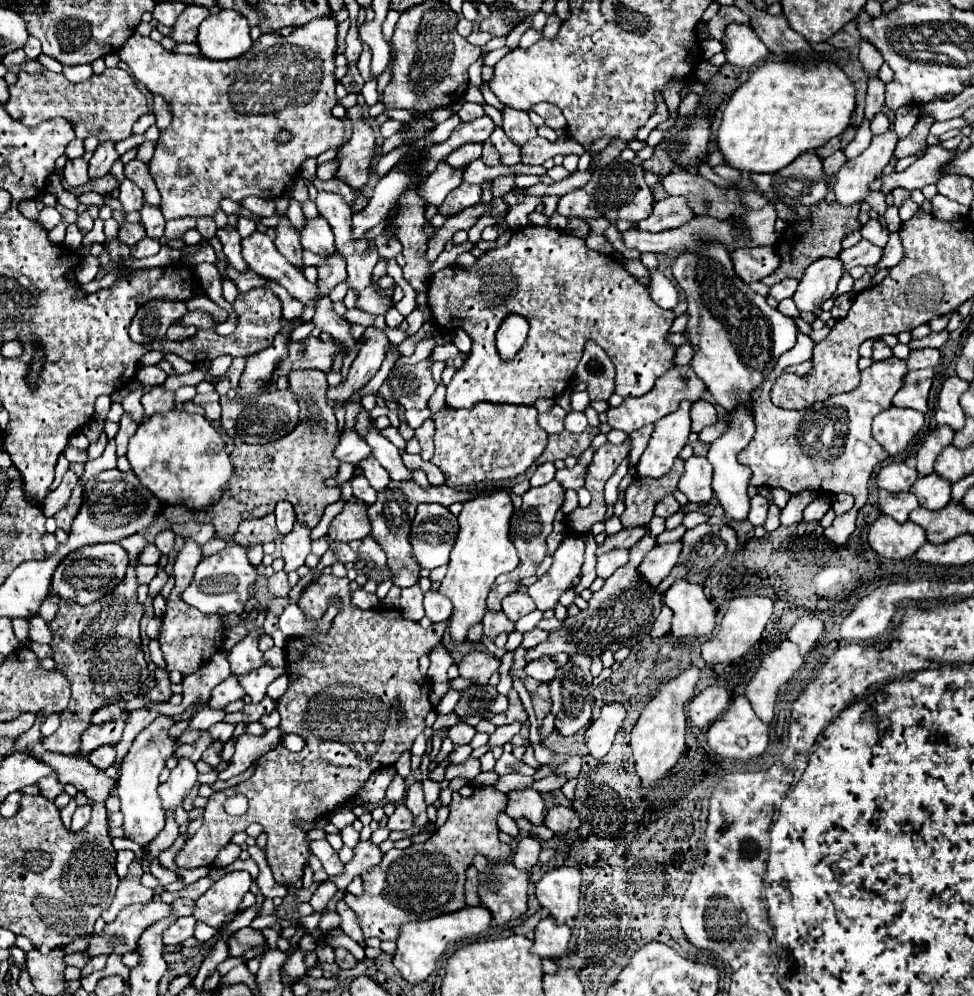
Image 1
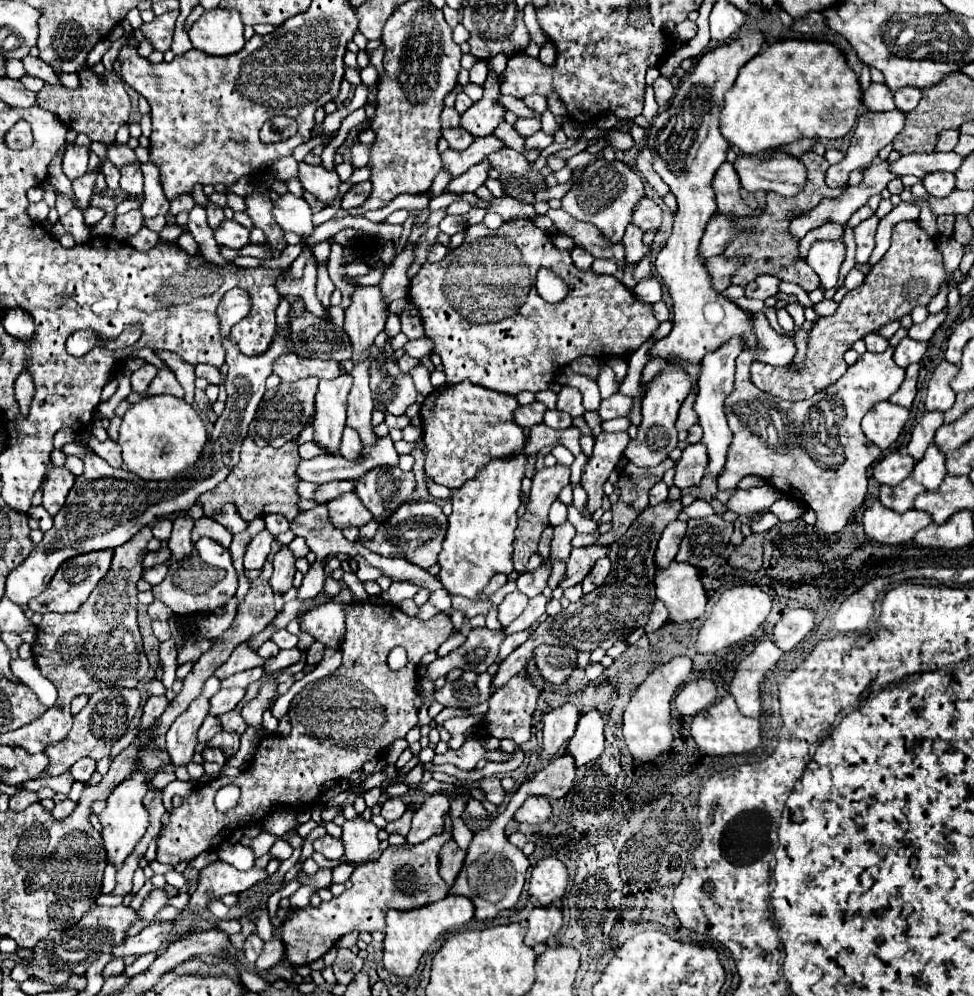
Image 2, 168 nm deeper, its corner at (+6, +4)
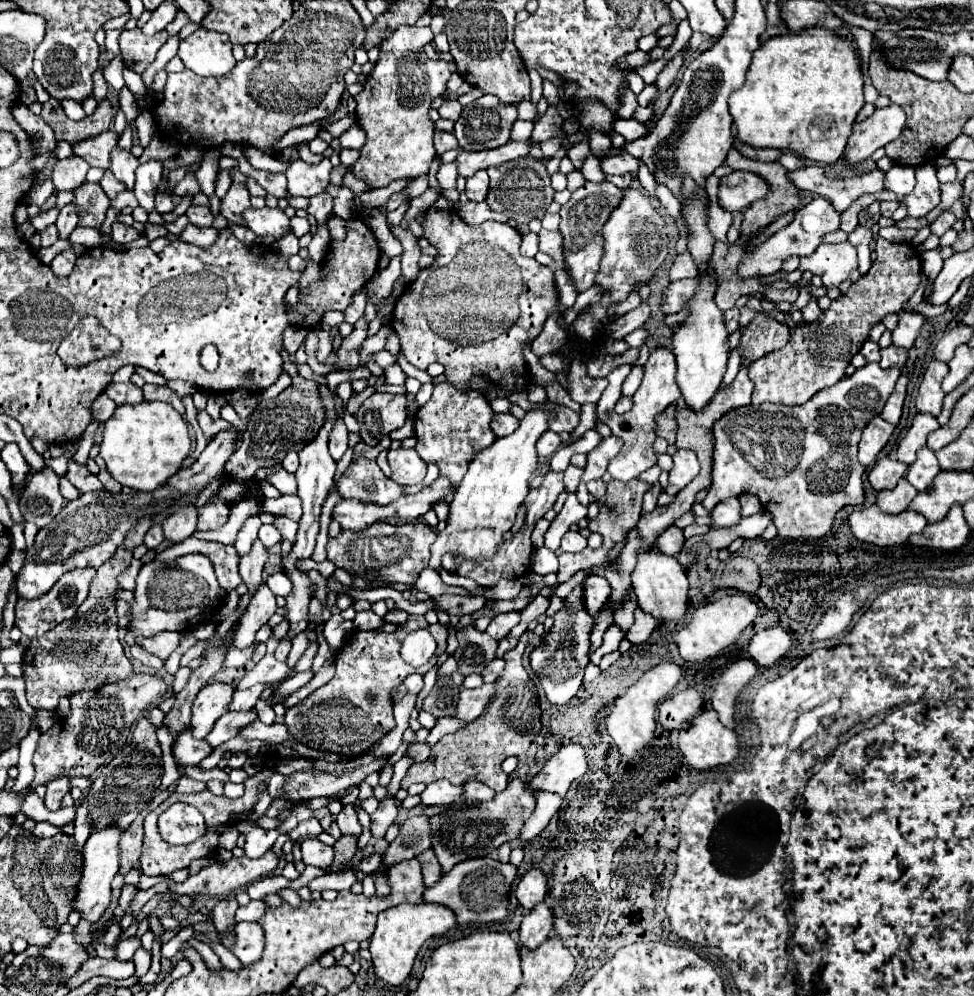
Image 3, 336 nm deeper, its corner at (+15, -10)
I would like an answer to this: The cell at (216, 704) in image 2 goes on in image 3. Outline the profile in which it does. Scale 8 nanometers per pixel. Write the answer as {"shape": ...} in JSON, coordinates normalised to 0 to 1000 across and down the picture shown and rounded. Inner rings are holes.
{"shape":[[[266,686],[266,688],[260,688],[260,690],[256,690],[256,692],[252,692],[252,694],[241,694],[239,696],[239,706],[237,706],[237,714],[254,714],[254,712],[260,712],[262,710],[262,706],[264,706],[264,702],[268,700],[268,696],[274,692],[274,690],[278,690],[280,694],[286,690],[286,686],[278,686],[278,688],[272,688],[272,686]]]}

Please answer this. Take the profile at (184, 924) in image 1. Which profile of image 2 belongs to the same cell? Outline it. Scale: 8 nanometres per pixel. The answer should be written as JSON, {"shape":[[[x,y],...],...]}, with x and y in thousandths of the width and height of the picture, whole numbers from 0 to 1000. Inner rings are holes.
{"shape":[[[166,925],[156,927],[150,933],[146,933],[138,941],[129,941],[121,953],[115,953],[117,961],[129,961],[129,959],[148,959],[156,955],[164,955],[164,949],[172,945],[172,941],[179,937],[179,925]]]}

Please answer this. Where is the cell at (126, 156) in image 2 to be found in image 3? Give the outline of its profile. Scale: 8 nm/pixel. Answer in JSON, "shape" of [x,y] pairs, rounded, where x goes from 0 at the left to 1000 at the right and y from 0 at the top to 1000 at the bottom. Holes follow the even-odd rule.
{"shape":[[[106,132],[104,136],[98,136],[95,140],[77,144],[73,148],[75,148],[75,154],[85,158],[93,168],[112,170],[112,156],[114,156],[118,144],[120,144],[120,134]]]}

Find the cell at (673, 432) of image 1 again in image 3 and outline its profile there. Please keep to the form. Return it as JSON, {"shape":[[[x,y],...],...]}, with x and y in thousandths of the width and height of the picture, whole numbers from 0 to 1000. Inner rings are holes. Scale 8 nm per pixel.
{"shape":[[[672,348],[666,356],[666,362],[662,364],[660,383],[650,397],[650,411],[642,417],[633,417],[633,421],[640,421],[640,431],[644,431],[644,433],[640,433],[642,437],[638,441],[642,445],[640,445],[636,457],[629,459],[625,469],[623,469],[623,475],[629,481],[648,483],[675,465],[672,451],[670,451],[670,443],[675,439],[672,437],[672,417],[683,413],[697,399],[699,399],[699,393],[697,393],[697,387],[693,383],[693,358],[691,358],[687,348]]]}

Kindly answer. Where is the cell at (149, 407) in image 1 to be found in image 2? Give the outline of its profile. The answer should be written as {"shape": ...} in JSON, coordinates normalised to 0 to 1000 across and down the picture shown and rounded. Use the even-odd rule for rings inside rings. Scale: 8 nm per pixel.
{"shape":[[[164,370],[162,377],[158,379],[158,383],[154,385],[152,393],[150,393],[150,397],[154,397],[154,399],[168,397],[168,395],[175,395],[179,399],[189,399],[189,391],[185,389],[185,385],[179,379],[179,374],[172,372],[172,370]]]}

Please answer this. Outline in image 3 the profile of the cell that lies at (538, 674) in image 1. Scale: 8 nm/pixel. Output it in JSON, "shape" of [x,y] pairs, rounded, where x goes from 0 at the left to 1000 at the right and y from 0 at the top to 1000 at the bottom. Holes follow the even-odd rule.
{"shape":[[[592,587],[580,601],[578,609],[568,617],[568,630],[560,636],[560,644],[549,650],[543,658],[545,670],[551,676],[555,690],[562,696],[562,702],[568,708],[580,708],[584,706],[599,684],[599,674],[605,668],[605,652],[607,652],[607,634],[611,628],[611,621],[601,611],[601,599],[599,599],[599,587]]]}

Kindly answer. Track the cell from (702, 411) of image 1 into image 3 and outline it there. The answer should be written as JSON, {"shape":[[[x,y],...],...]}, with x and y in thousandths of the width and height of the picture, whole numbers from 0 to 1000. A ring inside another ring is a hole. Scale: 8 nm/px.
{"shape":[[[687,407],[679,417],[672,419],[672,425],[675,425],[675,437],[677,439],[683,439],[689,447],[693,445],[693,435],[695,435],[695,423],[693,423],[693,407]]]}

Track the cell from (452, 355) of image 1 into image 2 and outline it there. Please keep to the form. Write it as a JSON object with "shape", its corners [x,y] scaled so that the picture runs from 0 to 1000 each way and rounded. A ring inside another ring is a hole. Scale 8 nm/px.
{"shape":[[[431,338],[431,340],[419,342],[419,344],[417,344],[417,348],[415,348],[415,352],[417,352],[417,356],[427,358],[427,360],[439,360],[439,358],[446,354],[446,350],[444,350],[444,348],[446,348],[446,346],[444,346],[444,342],[441,342],[441,340]]]}

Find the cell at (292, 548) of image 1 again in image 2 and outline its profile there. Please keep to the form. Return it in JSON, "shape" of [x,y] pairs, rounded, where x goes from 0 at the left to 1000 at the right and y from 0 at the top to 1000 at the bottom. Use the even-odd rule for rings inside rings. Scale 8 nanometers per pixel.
{"shape":[[[290,547],[279,563],[281,563],[281,577],[277,581],[277,587],[281,595],[294,595],[300,589],[300,581],[304,575],[302,555],[296,547]]]}

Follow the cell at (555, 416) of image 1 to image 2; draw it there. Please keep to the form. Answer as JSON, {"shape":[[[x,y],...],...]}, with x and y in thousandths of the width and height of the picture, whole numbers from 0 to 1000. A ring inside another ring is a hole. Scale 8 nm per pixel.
{"shape":[[[548,403],[548,405],[544,405],[544,407],[534,409],[532,415],[528,415],[528,421],[532,423],[532,427],[536,427],[536,429],[540,431],[540,429],[546,429],[546,427],[556,425],[561,411],[563,411],[563,409],[561,409],[559,405]]]}

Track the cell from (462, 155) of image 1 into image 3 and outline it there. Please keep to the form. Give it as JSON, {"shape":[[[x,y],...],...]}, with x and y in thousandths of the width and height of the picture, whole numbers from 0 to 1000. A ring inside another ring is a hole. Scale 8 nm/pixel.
{"shape":[[[447,132],[447,150],[449,154],[457,154],[461,150],[469,150],[469,140],[465,134],[459,134],[459,132]]]}

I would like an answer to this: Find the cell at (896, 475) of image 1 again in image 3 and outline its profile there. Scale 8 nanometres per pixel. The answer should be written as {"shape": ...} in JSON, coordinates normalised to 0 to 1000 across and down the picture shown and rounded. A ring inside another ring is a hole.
{"shape":[[[913,459],[902,461],[898,465],[898,469],[892,475],[892,485],[896,487],[898,493],[907,493],[907,491],[917,491],[921,487],[921,483],[929,477],[931,467],[917,463]]]}

